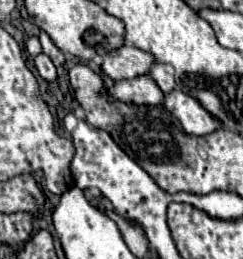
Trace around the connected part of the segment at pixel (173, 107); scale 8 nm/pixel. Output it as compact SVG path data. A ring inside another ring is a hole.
M174 89L172 93L166 93L164 107L182 123L184 131L190 135L208 135L214 133L222 123L214 115L210 115L200 101L196 101L192 95Z

